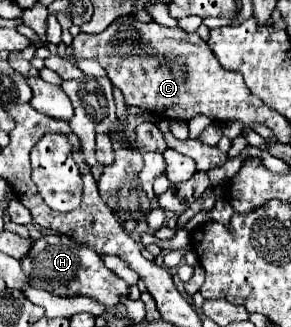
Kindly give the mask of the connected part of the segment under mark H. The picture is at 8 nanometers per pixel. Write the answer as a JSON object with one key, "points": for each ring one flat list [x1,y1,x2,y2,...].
{"points":[[43,235,33,241,27,257,21,261,23,273,29,277,29,285,35,289,51,291,59,297,93,297,97,303,111,307,119,303,121,295,129,295,129,287,113,271,109,271,103,259,87,245,77,243,67,235]]}

